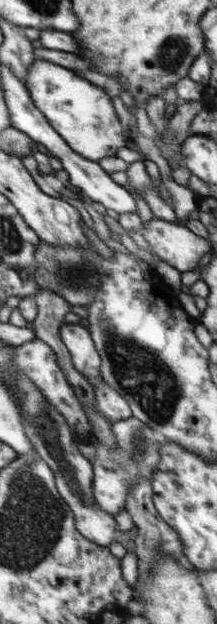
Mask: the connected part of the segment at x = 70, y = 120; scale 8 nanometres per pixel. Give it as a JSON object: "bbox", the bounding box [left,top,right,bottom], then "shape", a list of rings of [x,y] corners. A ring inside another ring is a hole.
{"bbox":[25,60,128,163],"shape":[[[34,60],[28,69],[25,86],[48,124],[80,156],[98,163],[104,156],[114,156],[118,148],[126,146],[128,138],[120,128],[108,94],[92,82],[76,76],[72,70],[46,60]]]}

